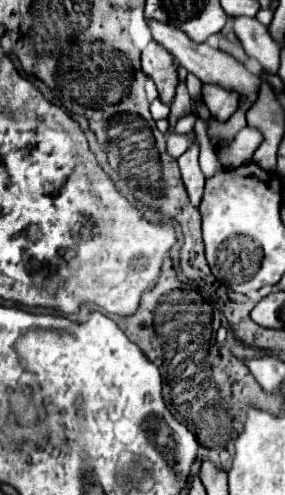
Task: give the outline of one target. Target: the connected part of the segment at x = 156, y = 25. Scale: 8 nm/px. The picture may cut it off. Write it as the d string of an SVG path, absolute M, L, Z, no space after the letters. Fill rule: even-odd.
M150 19L148 27L152 31L152 39L156 43L160 43L162 47L166 47L178 59L178 63L182 67L186 67L190 73L194 73L202 83L216 83L216 85L220 85L224 89L238 91L242 95L240 105L246 103L248 95L254 95L260 89L260 79L256 75L252 75L250 71L246 71L244 65L238 63L232 55L228 55L228 53L224 53L220 49L212 49L206 43L194 43L194 41L190 41L190 37L186 37L186 33L182 33L180 29L174 29L172 25L166 25L162 21Z

